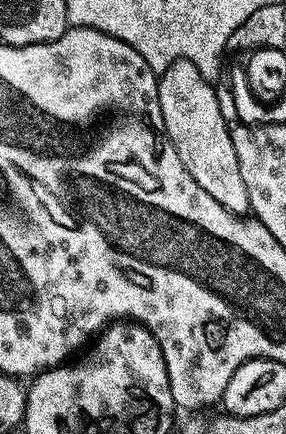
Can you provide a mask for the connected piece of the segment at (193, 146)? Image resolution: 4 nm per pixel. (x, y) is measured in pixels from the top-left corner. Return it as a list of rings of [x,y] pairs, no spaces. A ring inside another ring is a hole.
[[[189,59],[173,61],[164,72],[158,75],[158,105],[162,105],[162,121],[166,125],[166,133],[186,165],[186,173],[222,205],[222,209],[230,209],[230,213],[247,216],[250,211],[250,197],[246,193],[246,181],[242,181],[242,169],[238,169],[238,153],[234,153],[234,141],[230,137],[228,122],[222,117],[222,109],[218,105],[217,88]]]

